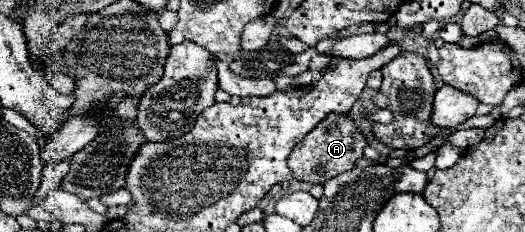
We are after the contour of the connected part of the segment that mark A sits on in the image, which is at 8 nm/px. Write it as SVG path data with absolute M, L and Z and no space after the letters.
M332 112L322 122L318 122L318 126L312 132L308 132L308 136L300 144L294 146L294 150L288 156L288 166L296 180L324 184L328 178L354 168L356 160L364 158L366 144L366 136L360 132L350 114Z

